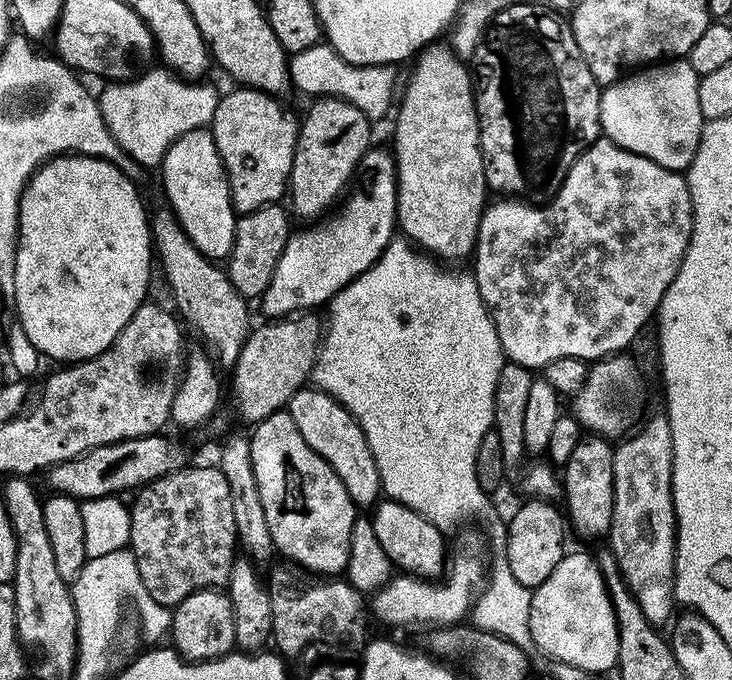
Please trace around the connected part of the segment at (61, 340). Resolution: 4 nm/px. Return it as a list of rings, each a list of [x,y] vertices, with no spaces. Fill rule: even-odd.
[[[69,154],[48,160],[24,184],[24,192],[20,195],[20,240],[14,266],[15,319],[22,326],[22,330],[26,330],[26,338],[34,342],[41,357],[48,359],[49,356],[52,360],[64,360],[60,362],[75,362],[88,360],[100,352],[105,352],[116,341],[126,322],[130,322],[133,314],[140,309],[140,305],[145,303],[147,296],[144,295],[148,292],[148,279],[152,276],[152,260],[154,264],[154,245],[149,209],[147,207],[144,209],[144,200],[132,183],[134,183],[133,177],[127,176],[121,168],[117,168],[108,160],[100,160],[96,156]]]

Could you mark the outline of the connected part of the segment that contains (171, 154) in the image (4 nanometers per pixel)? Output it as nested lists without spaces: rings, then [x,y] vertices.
[[[203,127],[182,134],[182,138],[175,140],[170,150],[166,150],[163,172],[167,207],[178,218],[190,243],[208,260],[227,261],[234,246],[238,213],[232,204],[228,175],[211,131]]]

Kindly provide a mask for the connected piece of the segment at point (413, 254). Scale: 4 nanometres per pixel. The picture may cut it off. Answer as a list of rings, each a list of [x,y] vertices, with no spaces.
[[[394,238],[391,240],[386,246],[386,250],[378,258],[378,262],[374,262],[374,266],[370,266],[370,270],[366,270],[361,276],[354,278],[354,282],[347,284],[327,305],[326,331],[310,380],[315,387],[321,388],[326,394],[330,394],[337,402],[344,405],[345,410],[360,423],[360,429],[366,434],[366,442],[374,454],[374,462],[378,466],[380,475],[380,487],[387,499],[397,500],[399,504],[410,506],[410,510],[422,514],[441,530],[456,528],[463,520],[477,520],[478,523],[485,524],[483,535],[486,540],[486,535],[488,535],[488,540],[492,543],[492,564],[490,560],[490,571],[487,573],[486,583],[472,606],[471,623],[490,634],[514,642],[519,648],[528,650],[533,647],[530,632],[530,602],[533,589],[522,586],[522,582],[518,582],[518,578],[514,578],[514,574],[510,574],[506,551],[508,530],[505,517],[502,518],[496,513],[490,496],[482,491],[478,484],[478,478],[475,476],[475,456],[478,454],[479,444],[494,424],[494,390],[498,386],[498,374],[506,362],[506,357],[498,342],[498,330],[494,326],[492,315],[488,313],[482,294],[478,290],[475,275],[471,271],[451,272],[448,268],[451,267],[445,266],[441,261],[425,254],[421,249],[409,243],[407,239]]]

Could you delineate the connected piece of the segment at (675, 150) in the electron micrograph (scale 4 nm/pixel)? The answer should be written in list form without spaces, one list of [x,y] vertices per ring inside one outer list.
[[[684,58],[657,62],[614,81],[600,94],[603,135],[619,148],[650,158],[671,172],[683,173],[692,164],[706,123],[698,107],[699,81]]]

